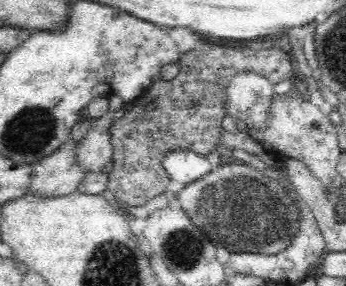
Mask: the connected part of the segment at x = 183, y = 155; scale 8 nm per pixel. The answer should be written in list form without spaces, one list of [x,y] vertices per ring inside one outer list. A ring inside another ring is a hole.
[[[188,150],[168,152],[162,163],[170,181],[168,190],[178,193],[184,186],[204,177],[215,166],[213,158]]]

